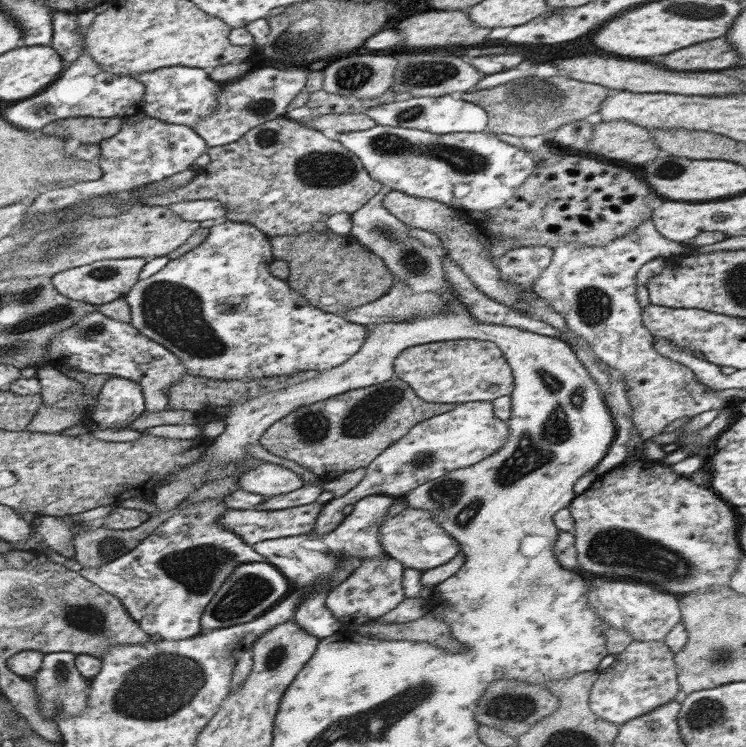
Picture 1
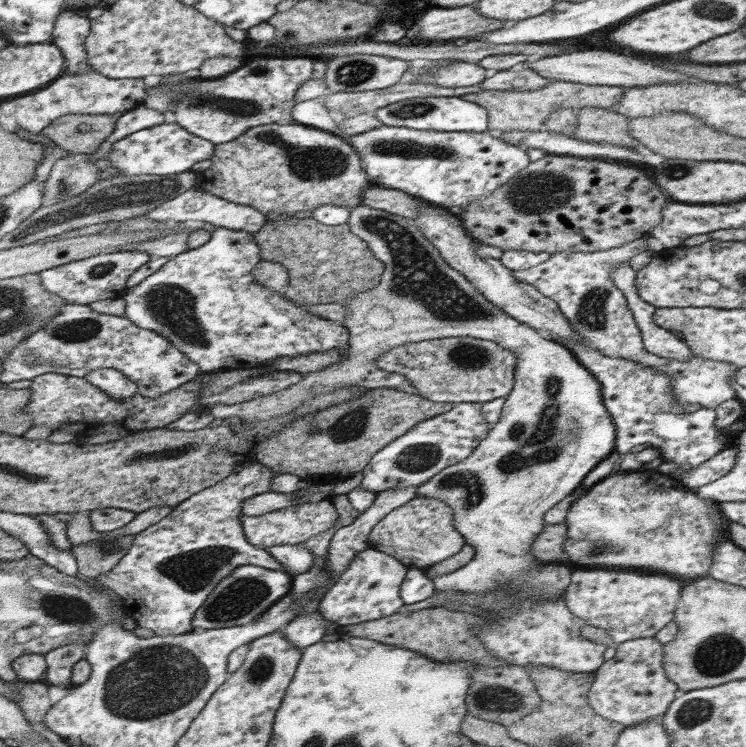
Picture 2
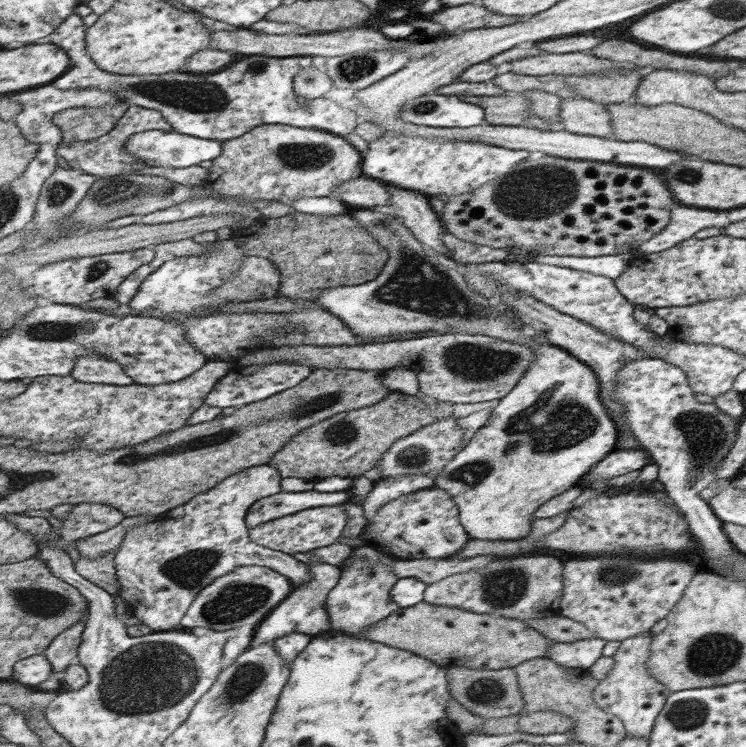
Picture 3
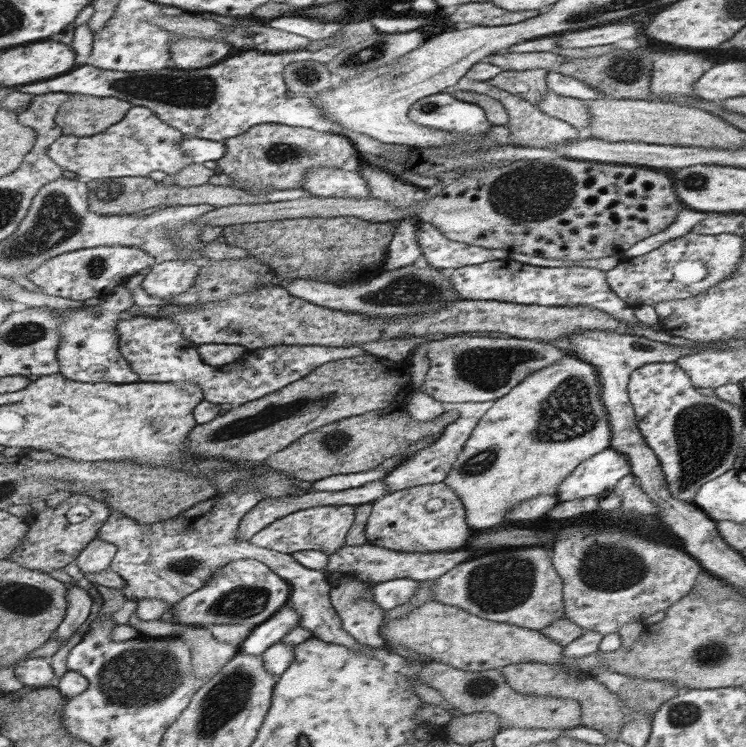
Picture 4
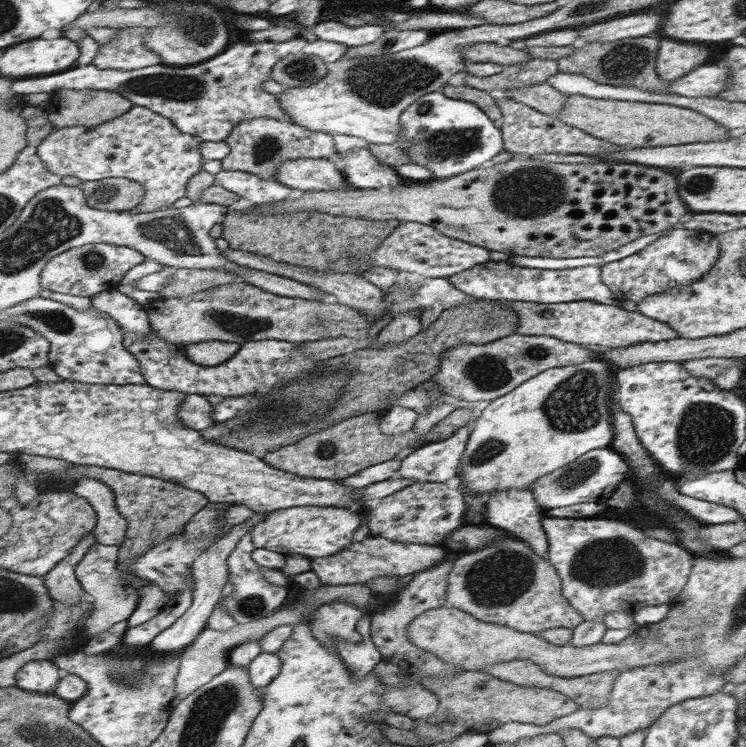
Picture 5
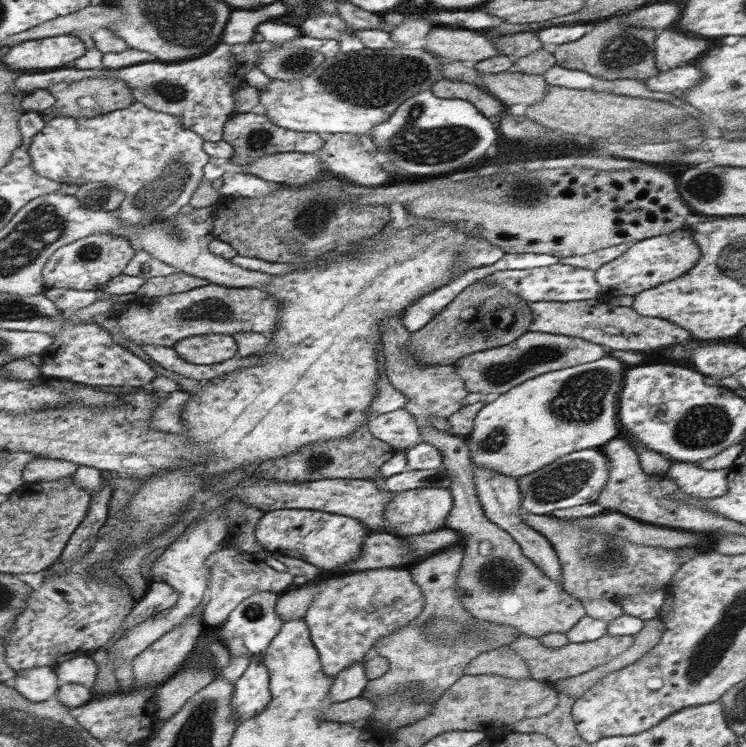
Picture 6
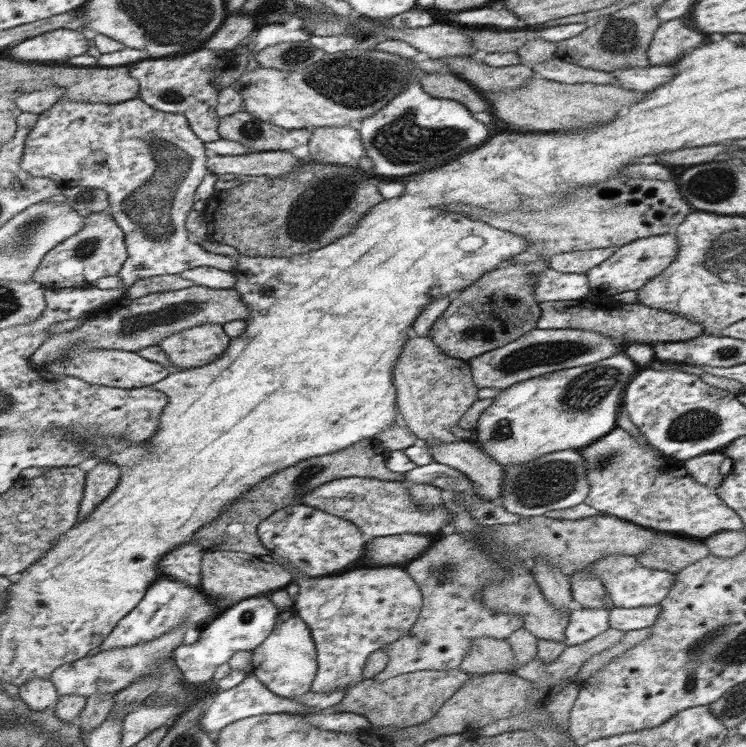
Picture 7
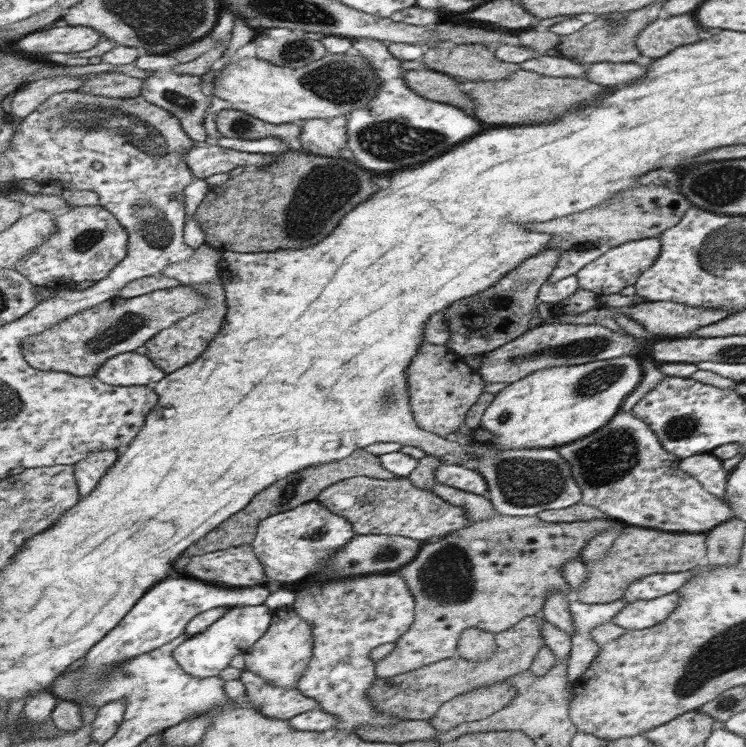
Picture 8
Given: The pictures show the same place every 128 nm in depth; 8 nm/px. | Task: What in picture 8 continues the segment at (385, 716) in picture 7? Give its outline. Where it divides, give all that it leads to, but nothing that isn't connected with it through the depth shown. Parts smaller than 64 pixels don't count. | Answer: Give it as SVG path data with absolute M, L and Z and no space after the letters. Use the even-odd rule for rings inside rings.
M542 614L527 616L518 624L512 625L507 631L495 633L496 651L490 659L482 662L469 662L458 656L447 660L440 660L428 667L408 671L404 675L378 678L372 688L368 690L376 709L384 714L399 716L403 721L430 720L438 709L455 696L470 692L477 688L484 688L491 684L510 679L514 675L526 672L545 642L541 635L544 617Z

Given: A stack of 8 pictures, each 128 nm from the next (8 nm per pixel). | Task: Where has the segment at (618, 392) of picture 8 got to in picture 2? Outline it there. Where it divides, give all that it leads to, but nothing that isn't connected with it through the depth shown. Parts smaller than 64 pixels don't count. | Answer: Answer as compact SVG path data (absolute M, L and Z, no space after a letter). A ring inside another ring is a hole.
M360 204L351 209L348 225L356 236L368 241L376 256L384 261L386 270L382 273L378 286L366 292L359 292L342 304L348 309L348 314L341 324L351 335L347 358L322 370L305 373L302 380L291 387L233 405L218 403L213 405L209 412L215 418L222 418L223 421L236 418L238 422L255 424L295 411L313 395L332 391L335 388L348 386L366 389L393 388L407 393L417 393L406 376L382 370L375 363L387 350L399 347L401 344L470 336L496 341L496 344L511 349L518 356L518 366L516 366L514 390L505 397L500 420L493 423L487 438L467 459L445 468L438 475L421 484L417 488L416 496L436 498L445 502L454 513L454 528L464 536L468 546L474 546L476 552L476 556L473 555L468 559L466 566L450 574L434 577L432 579L434 588L438 591L454 591L468 595L496 593L502 589L504 583L522 579L525 572L537 570L544 564L532 556L530 549L534 538L544 531L547 513L577 490L585 479L584 476L596 467L602 456L608 456L614 450L614 440L618 440L618 430L614 430L615 422L612 422L613 418L610 418L606 410L607 405L602 404L600 382L586 370L586 366L568 346L508 316L499 306L492 304L480 294L463 273L458 273L443 259L439 249L407 217Z

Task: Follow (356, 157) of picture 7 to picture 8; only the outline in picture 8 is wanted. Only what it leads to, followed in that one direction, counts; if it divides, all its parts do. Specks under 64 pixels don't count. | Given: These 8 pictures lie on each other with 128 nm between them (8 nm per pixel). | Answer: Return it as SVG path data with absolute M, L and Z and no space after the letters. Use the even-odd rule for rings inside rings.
M337 116L336 118L315 118L304 120L300 123L302 134L299 136L304 152L312 155L335 157L347 148L347 117Z

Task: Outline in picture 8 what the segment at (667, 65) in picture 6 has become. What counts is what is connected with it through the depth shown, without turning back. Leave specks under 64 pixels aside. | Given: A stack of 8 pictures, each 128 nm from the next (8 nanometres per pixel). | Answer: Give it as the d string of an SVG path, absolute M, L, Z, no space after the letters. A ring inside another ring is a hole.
M690 14L656 18L640 37L636 37L636 48L648 58L660 58L678 46L700 40L700 28Z

